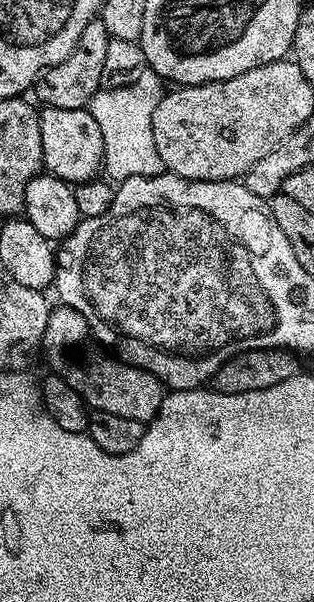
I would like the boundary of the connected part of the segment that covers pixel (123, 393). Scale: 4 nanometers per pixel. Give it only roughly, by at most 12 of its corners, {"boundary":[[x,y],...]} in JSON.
{"boundary":[[79,370],[63,376],[93,410],[146,424],[166,396],[155,375]]}

